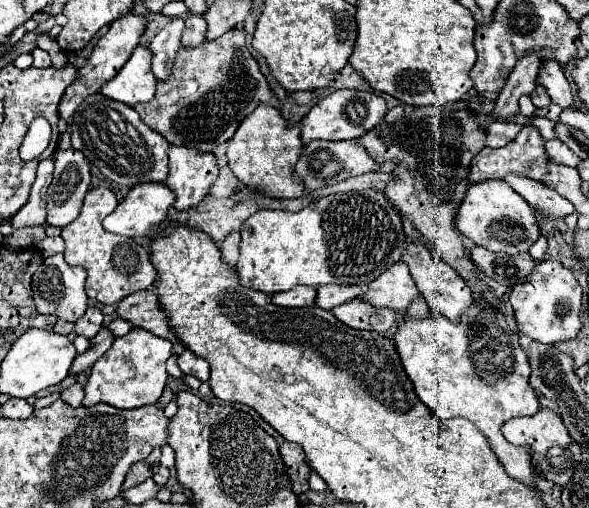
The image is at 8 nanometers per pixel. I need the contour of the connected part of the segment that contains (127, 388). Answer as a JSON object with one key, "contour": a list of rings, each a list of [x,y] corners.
{"contour":[[[132,329],[128,335],[118,337],[114,345],[92,365],[86,381],[84,407],[106,403],[118,409],[136,409],[154,405],[166,387],[166,359],[172,355],[172,343],[168,339],[150,335],[142,329]]]}

